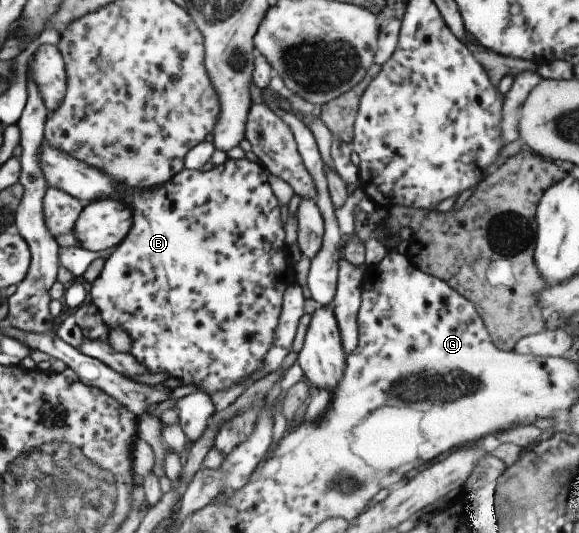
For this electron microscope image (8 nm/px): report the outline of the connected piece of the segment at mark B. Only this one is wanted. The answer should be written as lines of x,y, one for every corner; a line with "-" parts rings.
46,141
40,147
40,165
42,165
42,173
49,187
60,189
68,195
72,195
74,199
85,202
88,199
112,198
114,195
118,200
128,203
132,207
132,229
124,241
119,243
116,250
105,261
100,275
87,288
90,292
90,299
100,311
102,319
109,327
120,327
130,335
132,341
132,349
130,354
134,355
134,359
138,363
142,363
146,367
148,373
162,373
169,375
174,379
179,379
183,385
195,385
198,390
206,392
209,396
216,391
227,390
232,384
238,383
244,377
250,377
254,371
262,369
264,355
274,345
275,331
279,324
281,311
283,308
283,295
287,287
293,282
293,268
288,265
289,251
285,240
285,224
282,223
281,205
276,199
276,195
270,187
269,176
266,169
260,162
252,162
247,158
231,160
228,158
224,163
212,166
209,171
200,171
184,168
179,171
171,180
164,182
162,187
158,187
156,191
134,191
132,195
118,195
118,187
127,188
116,183
112,177
108,177
106,173
98,171
95,167
86,165
86,162
78,161
75,157
70,156
60,149
48,145

